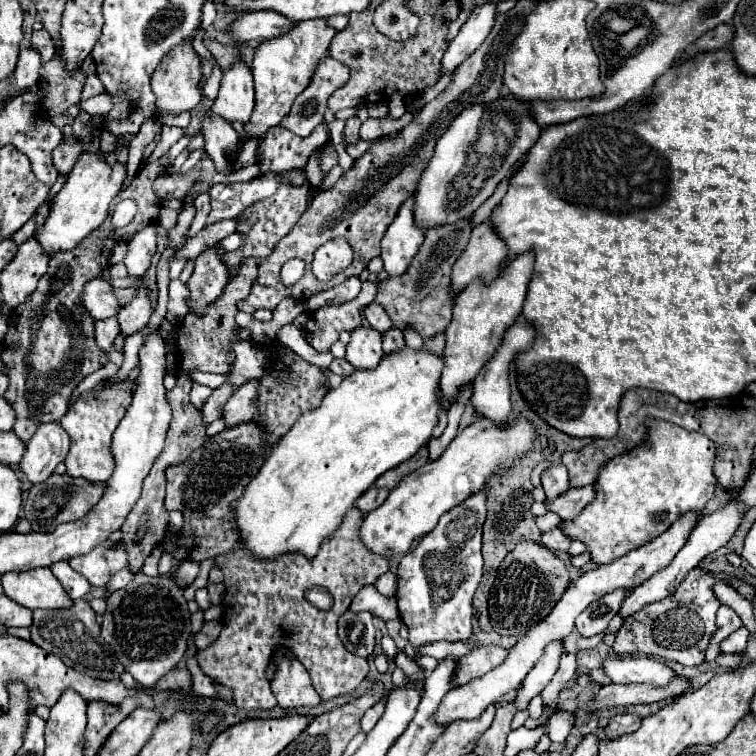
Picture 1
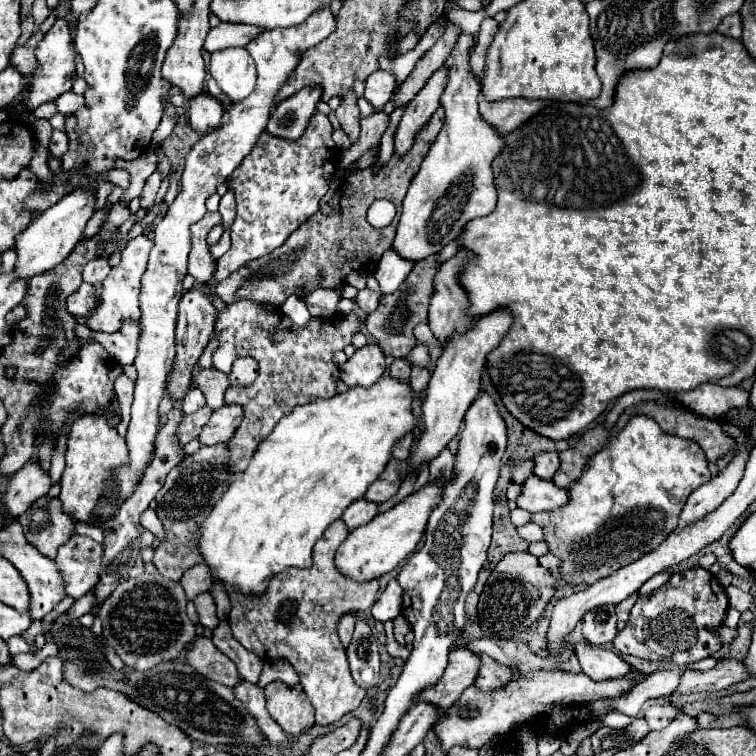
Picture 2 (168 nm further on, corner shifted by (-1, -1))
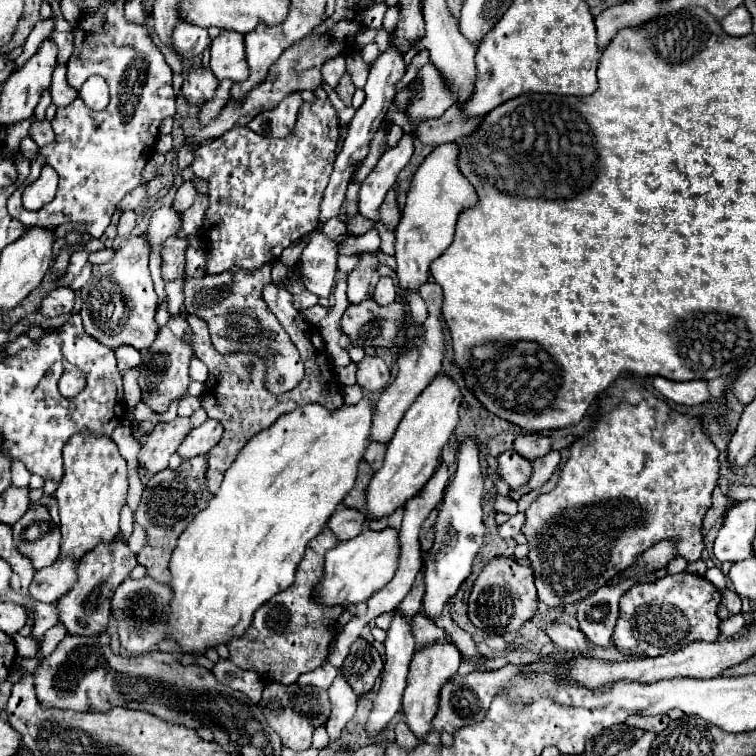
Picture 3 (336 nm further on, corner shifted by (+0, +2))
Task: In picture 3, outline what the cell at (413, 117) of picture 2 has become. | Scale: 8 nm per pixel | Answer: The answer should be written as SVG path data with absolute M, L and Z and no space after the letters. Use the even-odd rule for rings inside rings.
M403 135L397 149L389 149L381 155L375 169L363 181L359 189L359 215L371 221L379 221L379 207L387 191L395 185L399 171L409 163L413 155L413 137Z

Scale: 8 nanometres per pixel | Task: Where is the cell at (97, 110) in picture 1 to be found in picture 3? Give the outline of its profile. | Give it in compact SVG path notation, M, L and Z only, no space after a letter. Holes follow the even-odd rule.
M57 65L53 69L53 79L51 79L51 97L53 97L53 103L57 107L63 107L63 105L69 105L73 101L73 97L77 97L77 91L71 89L71 85L67 83L65 79L65 73L67 73L67 67L65 65Z

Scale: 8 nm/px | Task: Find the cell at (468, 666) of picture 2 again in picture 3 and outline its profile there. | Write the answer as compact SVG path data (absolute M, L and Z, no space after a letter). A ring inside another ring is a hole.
M431 643L425 645L421 651L417 651L411 659L409 665L409 677L407 677L407 687L403 693L403 713L405 713L405 723L409 729L415 733L415 737L425 737L427 731L431 731L429 721L433 719L433 713L437 713L437 693L453 673L457 673L461 663L461 653L453 643Z

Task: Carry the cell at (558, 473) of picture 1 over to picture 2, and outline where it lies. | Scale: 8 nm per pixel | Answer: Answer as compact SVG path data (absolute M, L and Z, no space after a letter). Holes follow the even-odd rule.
M542 452L534 458L534 474L542 480L552 480L554 474L558 472L560 468L560 460L558 460L558 454L556 452Z

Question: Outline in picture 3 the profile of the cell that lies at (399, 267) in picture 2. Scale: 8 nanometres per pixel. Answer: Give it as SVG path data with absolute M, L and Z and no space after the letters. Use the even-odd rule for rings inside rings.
M381 277L381 281L377 283L377 289L373 293L373 301L377 305L389 305L397 299L397 293L395 293L395 285L393 285L393 279L391 277Z

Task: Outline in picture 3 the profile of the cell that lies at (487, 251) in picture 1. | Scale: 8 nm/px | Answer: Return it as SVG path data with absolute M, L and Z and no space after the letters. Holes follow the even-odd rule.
M429 281L419 289L419 293L429 307L429 317L425 321L425 335L421 339L417 339L409 349L405 349L403 355L397 357L399 373L397 373L395 381L373 401L373 425L371 425L369 441L375 441L375 443L387 443L393 437L393 433L395 433L399 421L403 419L405 411L409 409L409 405L433 381L433 377L437 377L437 373L441 371L441 361L445 357L445 341L443 341L443 329L441 329L443 323L439 321L441 303L443 303L443 289L435 281Z

